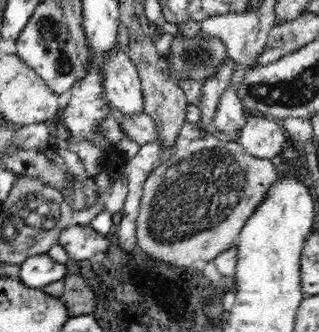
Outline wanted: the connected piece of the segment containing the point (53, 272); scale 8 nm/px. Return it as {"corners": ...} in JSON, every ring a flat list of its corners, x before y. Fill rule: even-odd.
{"corners":[[45,253,31,256,20,264,18,278,29,288,43,289,51,282,63,280,68,273,65,264,55,261]]}

